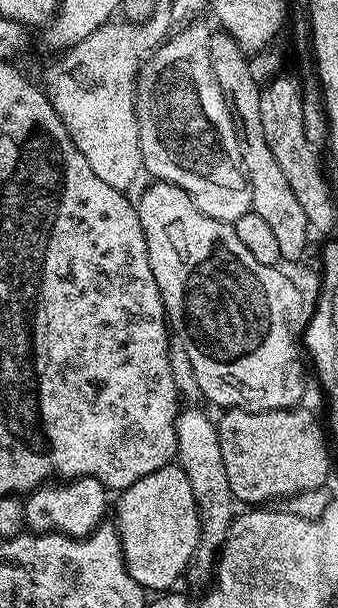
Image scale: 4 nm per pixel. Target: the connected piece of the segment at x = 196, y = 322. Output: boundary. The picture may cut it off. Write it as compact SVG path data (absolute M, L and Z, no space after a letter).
M158 180L151 184L135 202L136 214L142 223L150 271L154 271L154 283L158 283L162 295L166 320L190 358L200 397L220 405L221 410L297 408L304 397L305 365L298 338L306 328L304 297L299 287L283 273L283 268L258 263L238 239L235 224L210 219L210 215L198 211L194 199L182 187Z

